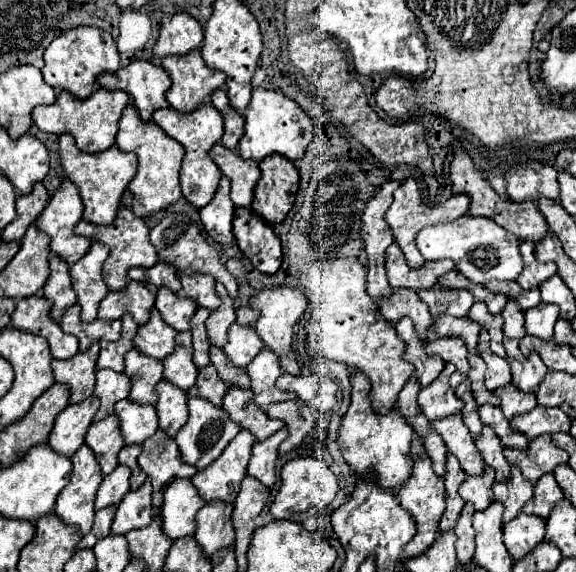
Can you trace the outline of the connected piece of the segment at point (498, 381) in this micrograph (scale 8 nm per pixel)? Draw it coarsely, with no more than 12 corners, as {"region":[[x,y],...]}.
{"region":[[481,330],[479,352],[487,364],[487,390],[511,384],[509,362],[489,350],[489,334]]}

